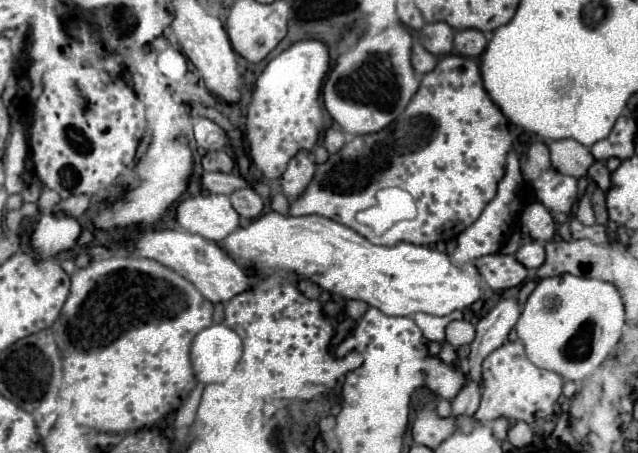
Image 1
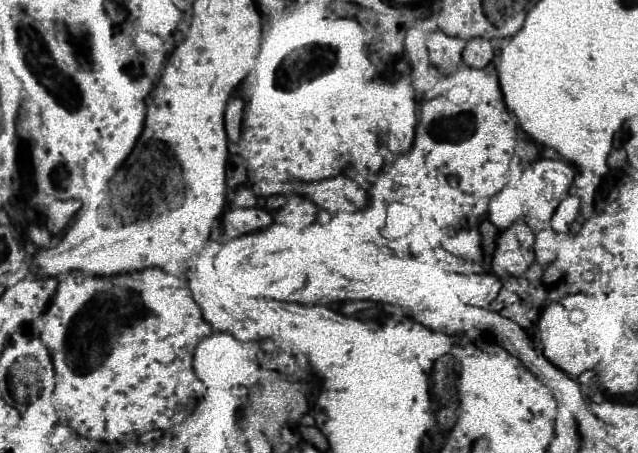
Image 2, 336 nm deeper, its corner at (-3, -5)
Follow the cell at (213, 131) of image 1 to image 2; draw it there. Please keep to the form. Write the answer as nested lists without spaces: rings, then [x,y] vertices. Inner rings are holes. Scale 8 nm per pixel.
[[[231,99],[227,103],[227,111],[225,111],[225,131],[227,131],[229,141],[233,141],[233,143],[237,143],[241,139],[243,107],[245,107],[245,103],[241,99]]]

